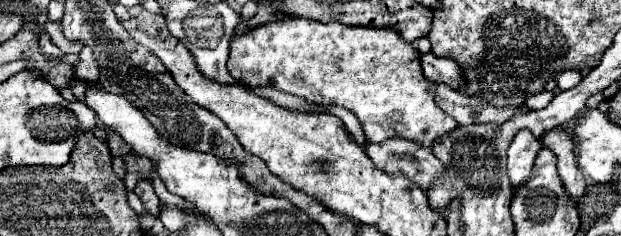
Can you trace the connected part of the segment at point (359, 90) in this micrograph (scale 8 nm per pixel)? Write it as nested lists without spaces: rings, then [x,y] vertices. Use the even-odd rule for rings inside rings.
[[[292,18],[282,22],[260,24],[256,28],[244,30],[232,36],[228,72],[248,84],[250,88],[272,86],[280,92],[294,96],[306,96],[316,104],[340,104],[358,116],[368,142],[382,142],[388,138],[406,138],[418,142],[422,148],[432,148],[432,144],[456,128],[456,120],[444,114],[436,104],[434,96],[428,92],[432,86],[424,78],[418,50],[400,40],[390,28],[364,28],[364,26],[344,26],[340,22],[314,22],[304,18]]]

